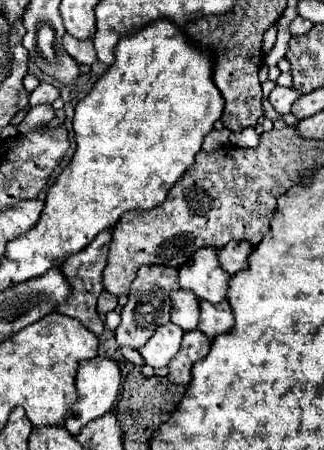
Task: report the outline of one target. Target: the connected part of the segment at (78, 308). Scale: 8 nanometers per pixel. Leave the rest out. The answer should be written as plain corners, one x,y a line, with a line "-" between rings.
104,230
104,232
100,232
100,234
92,240
92,244
88,244
84,250
80,250
80,252
74,254
74,256
70,256
70,258
62,264
62,274
64,274
66,282
68,282
68,286
70,286
70,290
72,290
72,296
70,296
70,300
68,300
66,304
62,302
62,304
58,304
58,306
54,308
54,312
58,312
58,314
66,314
66,316
70,316
70,318
80,320
80,322
82,322
92,334
96,334
96,336
100,336
102,330
104,330
104,324
102,324
102,320
100,320
100,316
98,316
98,312
96,312
96,300
98,300
100,292
104,290
104,288
102,288
102,270
104,270
104,266
106,266
108,244
110,244
110,230

